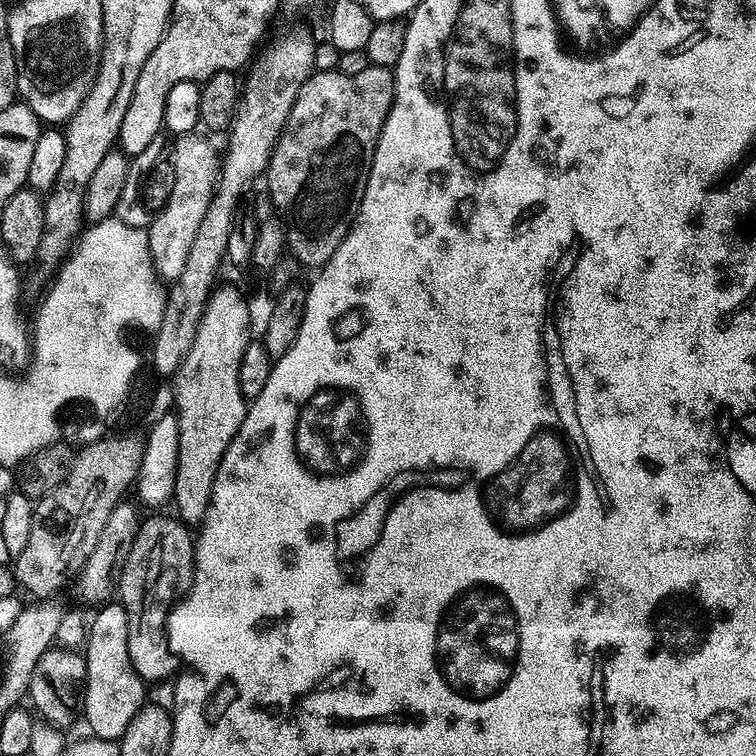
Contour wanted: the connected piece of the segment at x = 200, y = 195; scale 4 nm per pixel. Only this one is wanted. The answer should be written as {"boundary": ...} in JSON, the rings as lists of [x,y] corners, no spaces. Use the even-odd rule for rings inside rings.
{"boundary":[[[198,134],[177,137],[172,152],[172,189],[168,192],[168,201],[160,213],[151,217],[148,233],[148,250],[152,267],[161,281],[171,282],[182,274],[186,258],[190,254],[190,245],[198,234],[198,224],[214,195],[214,187],[220,168],[220,160],[215,148]]]}

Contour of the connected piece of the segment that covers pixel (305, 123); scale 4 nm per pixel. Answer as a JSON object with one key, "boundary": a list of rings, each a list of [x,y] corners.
{"boundary":[[[374,64],[358,74],[313,71],[302,90],[298,90],[298,98],[294,98],[284,128],[276,139],[268,158],[268,167],[262,173],[262,180],[268,183],[269,202],[283,217],[287,255],[293,256],[305,269],[323,268],[352,229],[362,194],[366,190],[376,143],[392,109],[395,89],[393,69]]]}

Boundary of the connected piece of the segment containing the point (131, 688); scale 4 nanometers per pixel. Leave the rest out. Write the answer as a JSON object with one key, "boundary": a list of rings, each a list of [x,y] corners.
{"boundary":[[[109,602],[95,609],[94,626],[88,631],[88,643],[83,649],[88,663],[88,678],[84,682],[83,719],[97,740],[119,741],[120,735],[130,726],[130,718],[146,702],[146,681],[134,670],[128,649],[128,615],[123,604]]]}

